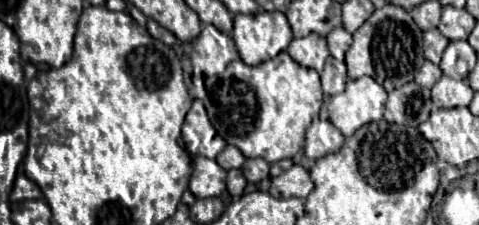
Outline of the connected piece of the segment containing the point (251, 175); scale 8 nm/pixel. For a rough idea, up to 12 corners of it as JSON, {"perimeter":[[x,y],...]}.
{"perimeter":[[260,157],[246,159],[246,181],[260,183],[270,165]]}

